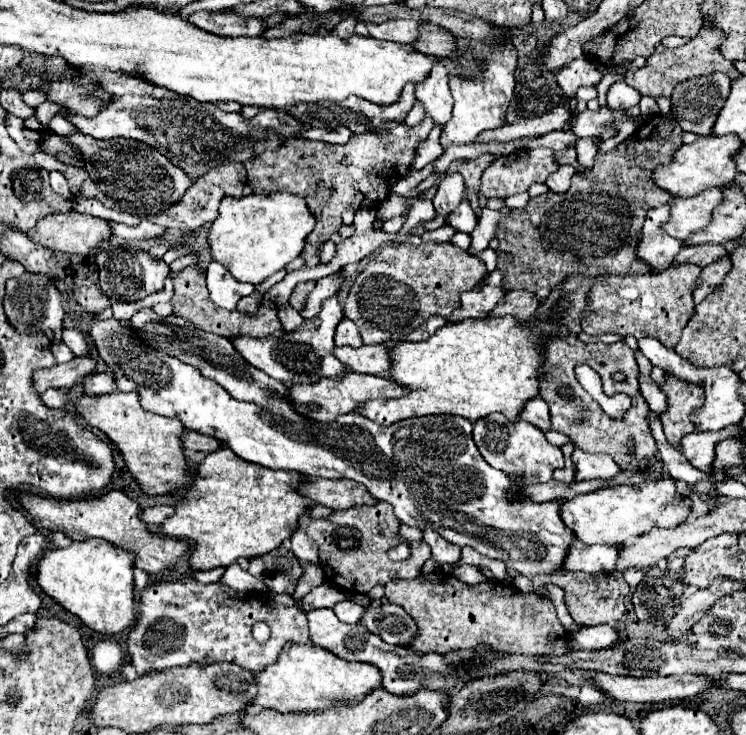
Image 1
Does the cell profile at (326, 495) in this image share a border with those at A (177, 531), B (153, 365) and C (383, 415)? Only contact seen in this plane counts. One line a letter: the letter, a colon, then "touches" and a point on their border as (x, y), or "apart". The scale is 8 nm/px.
A: touches (300, 492)
B: touches (347, 479)
C: apart

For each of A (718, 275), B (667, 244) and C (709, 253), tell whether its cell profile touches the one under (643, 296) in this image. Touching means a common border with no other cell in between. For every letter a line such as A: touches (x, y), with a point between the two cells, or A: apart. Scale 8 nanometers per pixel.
A: touches (698, 278)
B: touches (662, 271)
C: touches (689, 263)

